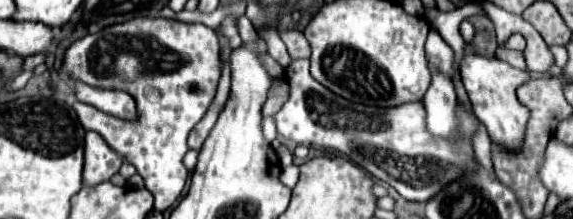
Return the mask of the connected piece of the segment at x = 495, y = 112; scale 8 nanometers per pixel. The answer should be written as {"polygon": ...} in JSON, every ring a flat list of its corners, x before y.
{"polygon":[[466,42,464,56,460,62,460,76,462,76,464,88,470,96,474,114,488,128,490,138,508,148,520,146,520,138,524,136,524,126,528,120,528,110,524,106,520,106,520,102,516,98,516,88,520,84,528,82,530,74,526,70,512,68,508,62,502,62,498,58,486,58,476,52,472,42]]}

